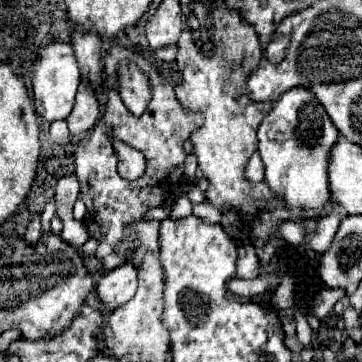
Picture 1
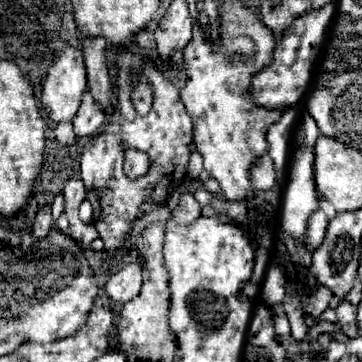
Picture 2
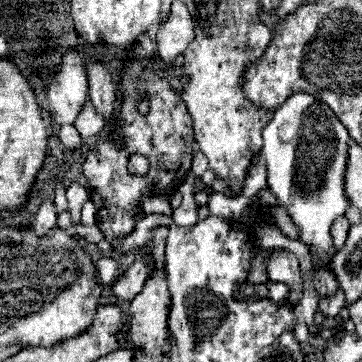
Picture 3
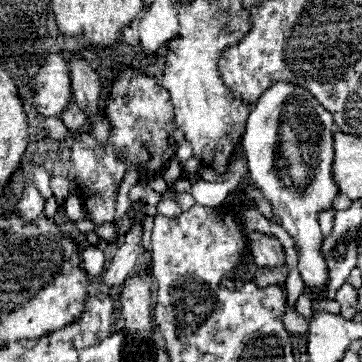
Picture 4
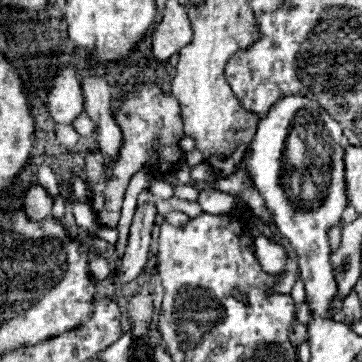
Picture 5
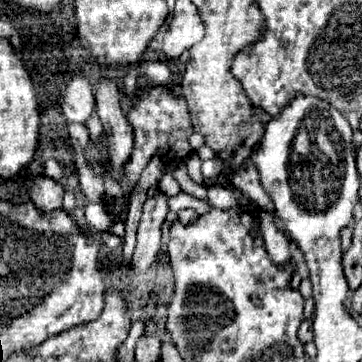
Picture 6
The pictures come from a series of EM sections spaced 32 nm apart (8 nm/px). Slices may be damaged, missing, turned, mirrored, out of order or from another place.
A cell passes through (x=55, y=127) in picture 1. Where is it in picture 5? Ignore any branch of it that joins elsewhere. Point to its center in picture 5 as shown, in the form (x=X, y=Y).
(x=68, y=136)

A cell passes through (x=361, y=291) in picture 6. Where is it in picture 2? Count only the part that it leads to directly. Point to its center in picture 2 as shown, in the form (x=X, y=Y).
(x=347, y=314)

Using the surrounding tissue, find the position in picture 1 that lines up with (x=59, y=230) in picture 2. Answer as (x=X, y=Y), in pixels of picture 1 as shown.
(x=52, y=228)

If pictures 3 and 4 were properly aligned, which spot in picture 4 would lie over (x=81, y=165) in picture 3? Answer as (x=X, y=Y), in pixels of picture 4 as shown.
(x=65, y=157)

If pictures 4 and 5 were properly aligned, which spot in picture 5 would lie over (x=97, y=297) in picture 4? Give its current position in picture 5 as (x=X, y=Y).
(x=101, y=303)

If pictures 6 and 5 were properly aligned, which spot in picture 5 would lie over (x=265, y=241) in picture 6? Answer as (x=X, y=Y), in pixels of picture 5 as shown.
(x=256, y=243)

